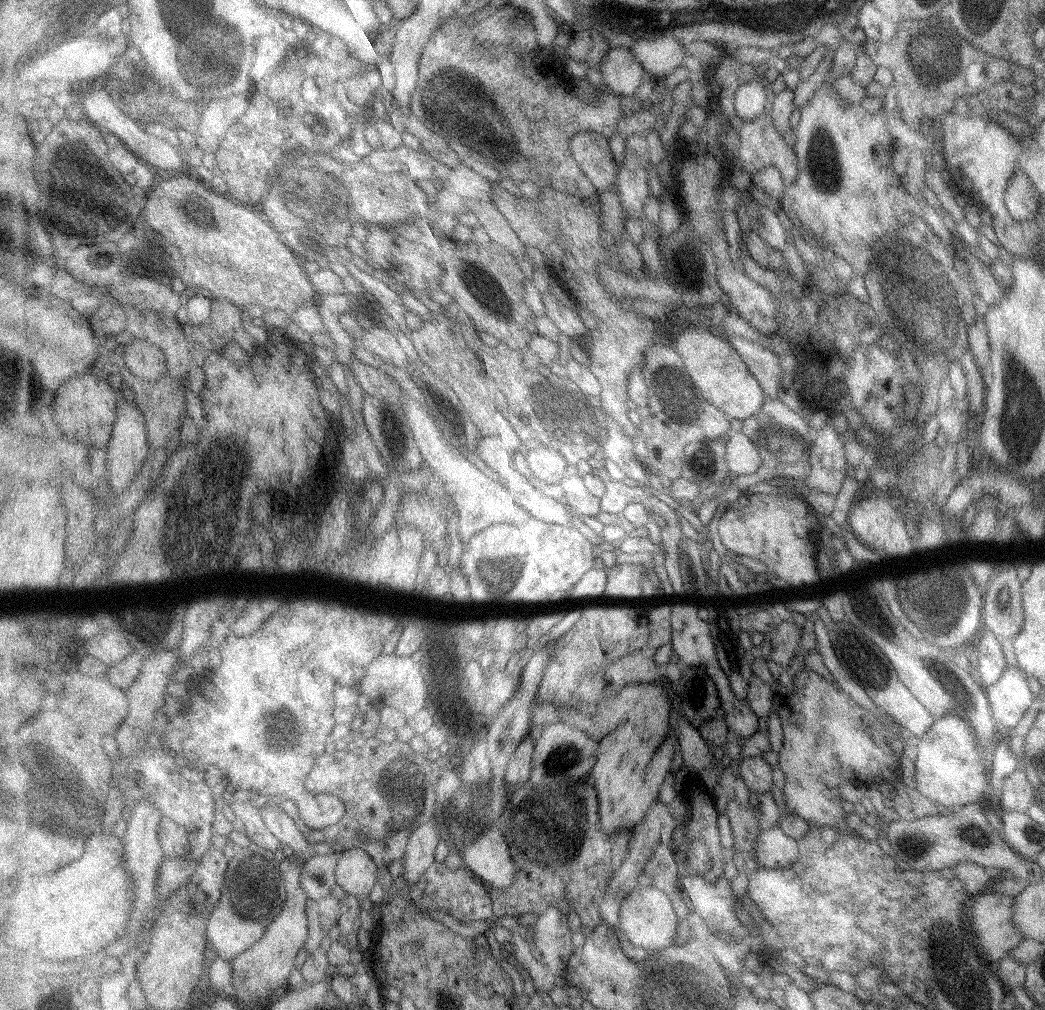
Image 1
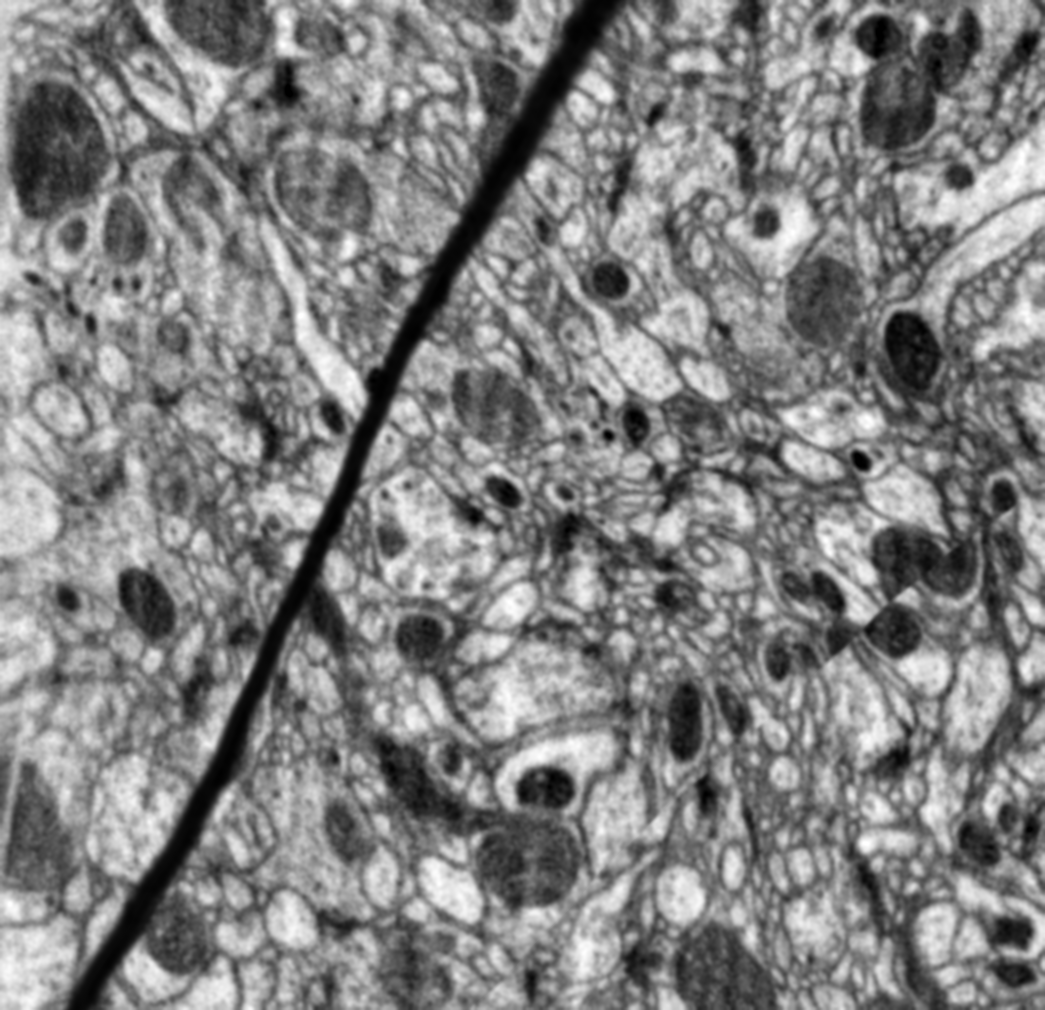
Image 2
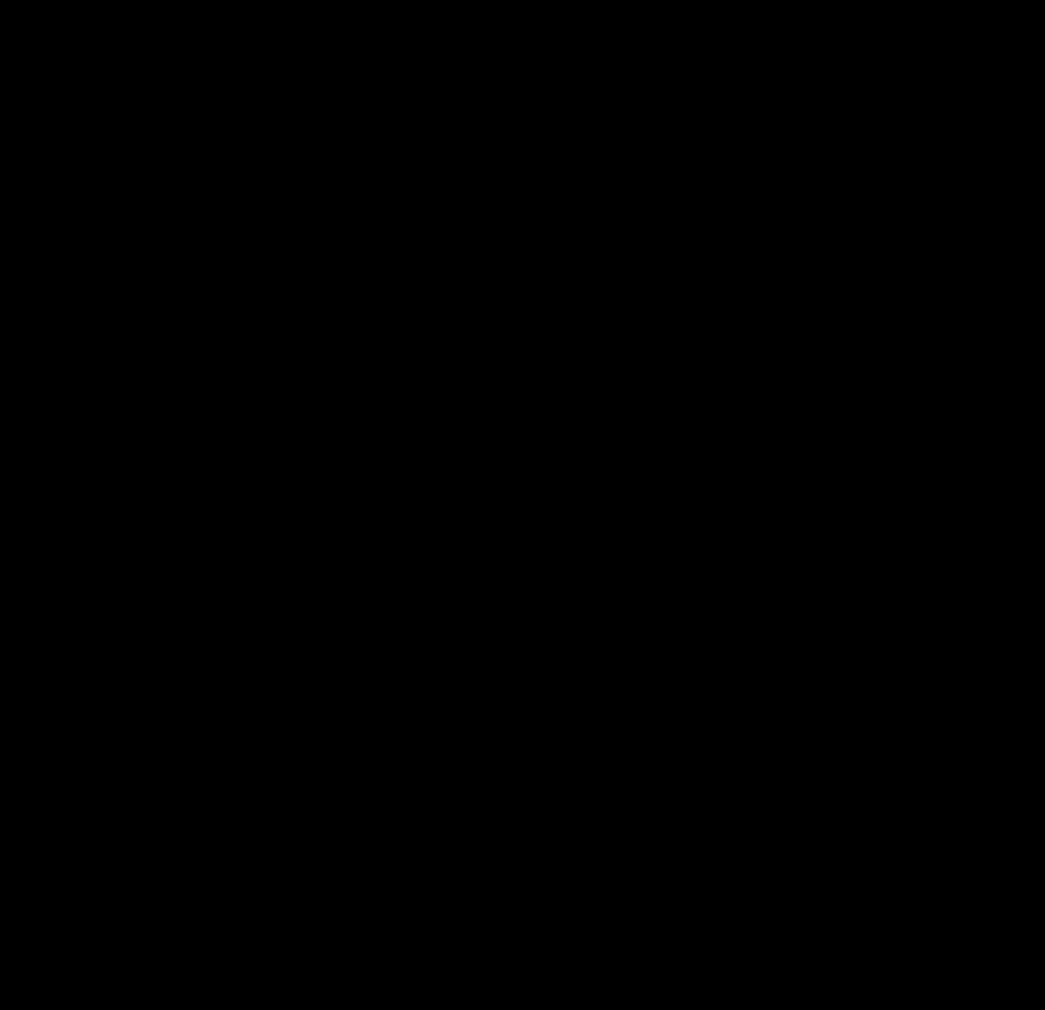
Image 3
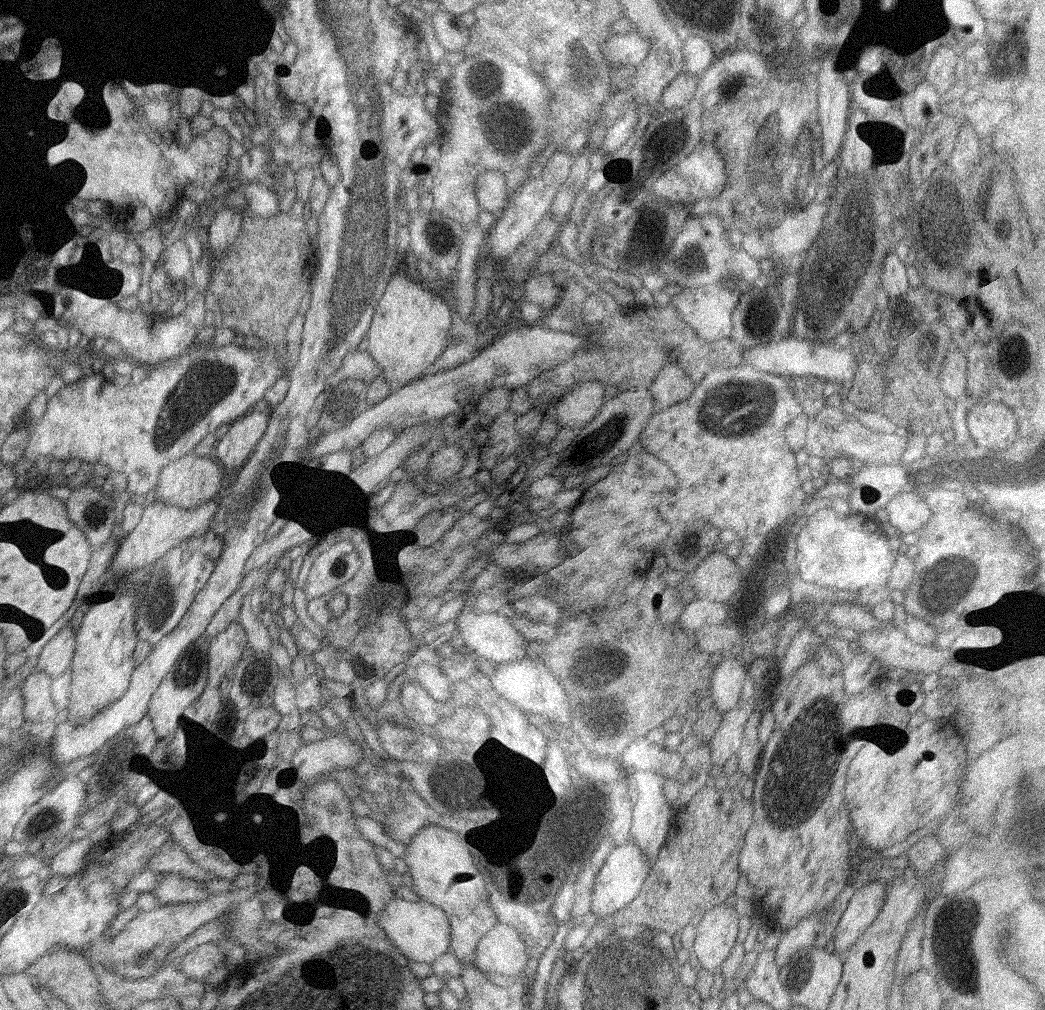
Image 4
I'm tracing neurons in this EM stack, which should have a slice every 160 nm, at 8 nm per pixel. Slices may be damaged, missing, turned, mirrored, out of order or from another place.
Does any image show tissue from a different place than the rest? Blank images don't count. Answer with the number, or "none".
none

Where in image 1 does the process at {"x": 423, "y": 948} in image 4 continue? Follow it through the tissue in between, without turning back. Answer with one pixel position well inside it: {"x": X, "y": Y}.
{"x": 647, "y": 918}

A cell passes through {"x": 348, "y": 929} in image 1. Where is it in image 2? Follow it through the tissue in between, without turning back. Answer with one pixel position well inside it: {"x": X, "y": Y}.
{"x": 292, "y": 984}

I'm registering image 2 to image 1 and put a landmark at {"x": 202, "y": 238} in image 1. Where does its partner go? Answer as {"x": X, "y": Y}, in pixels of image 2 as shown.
{"x": 193, "y": 226}

